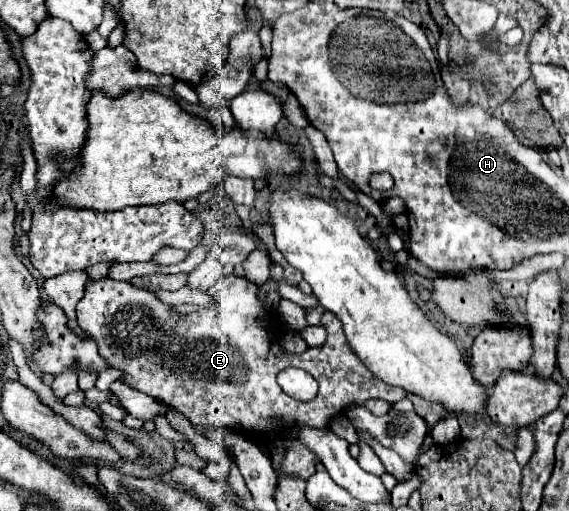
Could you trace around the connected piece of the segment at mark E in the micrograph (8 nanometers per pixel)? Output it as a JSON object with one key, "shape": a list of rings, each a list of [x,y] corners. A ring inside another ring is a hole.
{"shape":[[[227,275],[215,283],[213,291],[215,293],[211,305],[199,307],[195,313],[181,315],[173,311],[173,305],[163,303],[153,293],[137,289],[131,283],[113,281],[109,277],[101,281],[89,279],[85,297],[77,303],[77,321],[79,327],[93,341],[97,341],[99,355],[107,361],[107,365],[125,373],[121,377],[125,385],[177,409],[193,423],[197,433],[205,435],[205,431],[209,429],[237,431],[251,437],[267,451],[269,447],[281,445],[283,459],[275,469],[277,477],[285,475],[295,479],[309,479],[315,473],[315,465],[319,463],[319,457],[294,438],[293,432],[297,425],[327,429],[331,419],[345,415],[345,409],[349,409],[351,405],[363,405],[367,399],[383,399],[389,405],[395,405],[405,397],[403,389],[385,385],[359,361],[359,357],[347,347],[341,321],[331,311],[325,311],[321,317],[321,325],[327,331],[327,341],[319,347],[309,347],[303,355],[291,355],[281,347],[273,347],[269,351],[269,345],[279,345],[275,331],[283,329],[283,323],[279,321],[275,311],[269,311],[263,307],[263,303],[259,303],[259,287],[255,283],[247,281],[245,277]],[[327,345],[335,345],[335,353]],[[287,367],[299,367],[311,373],[319,384],[319,395],[308,402],[301,402],[283,393],[283,389],[277,385],[277,373]],[[269,419],[279,419],[279,429],[275,429]]]}

